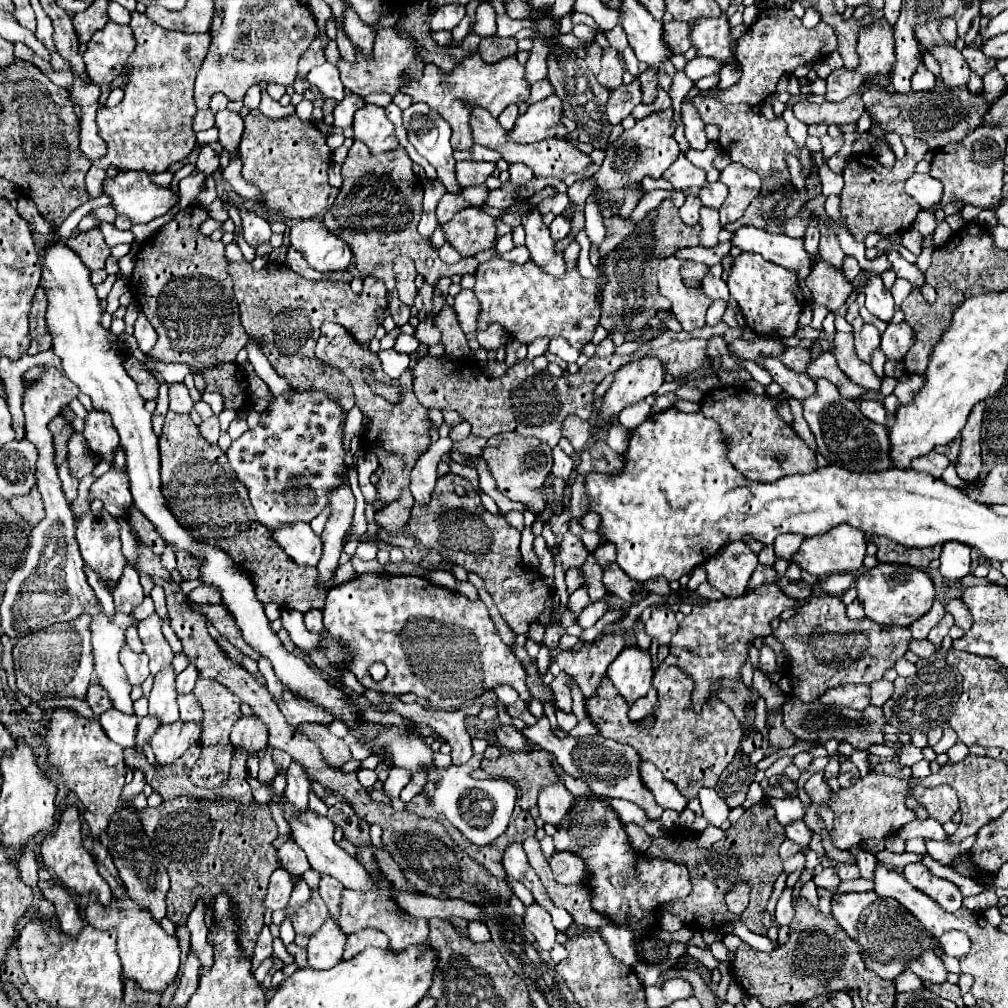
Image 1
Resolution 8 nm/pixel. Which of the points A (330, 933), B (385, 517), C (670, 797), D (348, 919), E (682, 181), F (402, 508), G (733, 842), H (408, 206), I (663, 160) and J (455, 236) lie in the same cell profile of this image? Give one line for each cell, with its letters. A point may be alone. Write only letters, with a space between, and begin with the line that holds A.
A
B F
C
D
E
G
H
I
J

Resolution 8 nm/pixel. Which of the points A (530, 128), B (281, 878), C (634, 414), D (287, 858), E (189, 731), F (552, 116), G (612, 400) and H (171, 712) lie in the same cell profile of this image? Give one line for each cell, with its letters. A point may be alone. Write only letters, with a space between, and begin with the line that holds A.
A F
B
C
D
E
G
H

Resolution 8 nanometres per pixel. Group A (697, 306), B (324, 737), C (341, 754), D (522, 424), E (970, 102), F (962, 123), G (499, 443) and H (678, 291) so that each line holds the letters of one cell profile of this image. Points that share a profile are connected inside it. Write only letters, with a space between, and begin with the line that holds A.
A H
B C
D
E F
G

